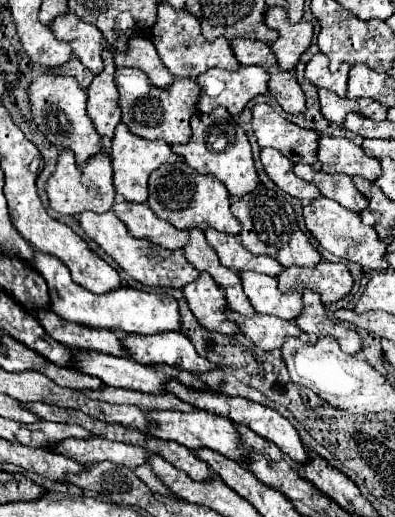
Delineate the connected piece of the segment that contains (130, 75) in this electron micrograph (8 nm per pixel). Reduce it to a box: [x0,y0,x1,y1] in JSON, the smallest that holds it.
[115,67,199,145]

